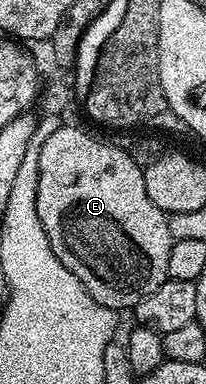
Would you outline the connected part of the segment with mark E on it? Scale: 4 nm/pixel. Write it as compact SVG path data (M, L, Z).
M58 125L55 133L47 137L43 149L39 149L39 187L35 205L55 257L79 277L87 293L91 293L99 305L107 305L118 313L124 312L124 307L136 308L139 300L155 293L155 289L169 278L167 257L171 257L174 241L169 216L147 197L142 164L135 162L124 146L104 143L81 127Z

